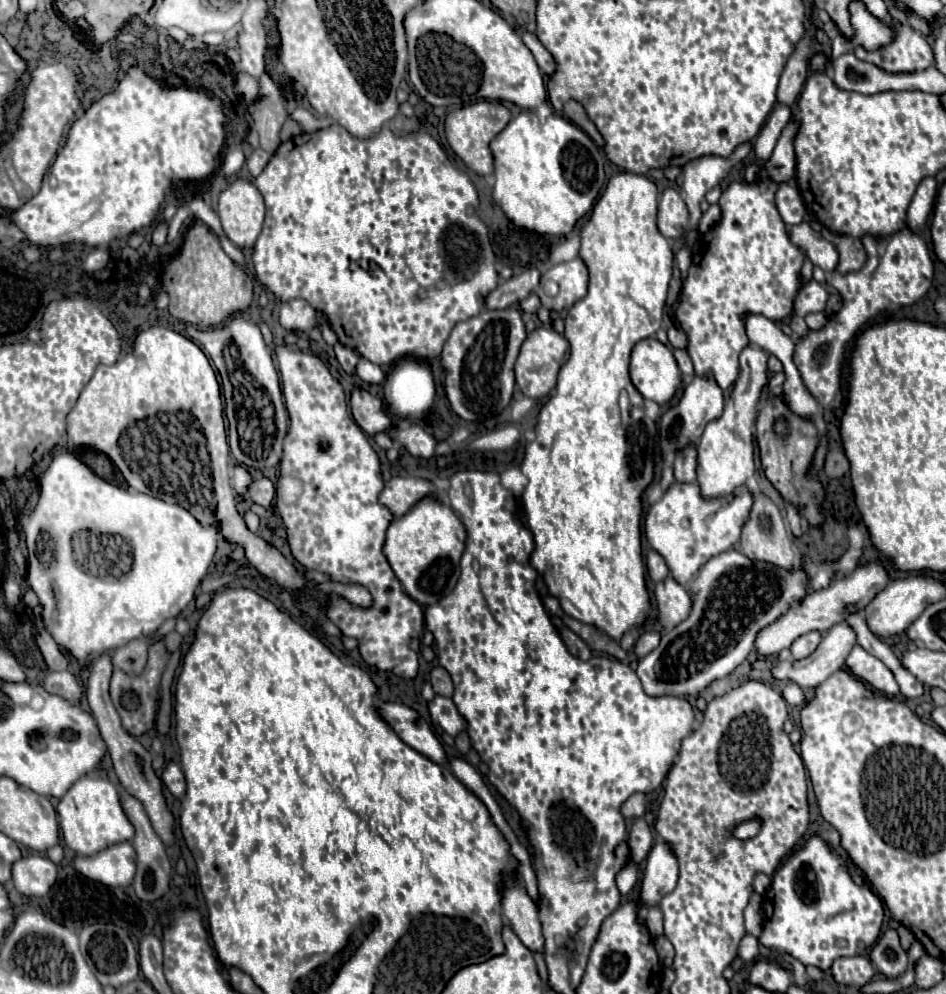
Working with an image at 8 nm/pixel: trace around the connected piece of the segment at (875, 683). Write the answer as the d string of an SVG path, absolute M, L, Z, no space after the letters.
M855 644L853 650L849 652L845 666L855 678L869 684L873 690L887 694L887 696L899 694L899 684L895 682L889 668L881 660L877 660L873 654L863 650L859 644Z

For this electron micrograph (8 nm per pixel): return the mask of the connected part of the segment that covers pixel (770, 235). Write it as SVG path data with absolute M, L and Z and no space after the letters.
M761 174L759 184L731 184L721 194L721 220L711 232L699 238L693 252L693 264L687 272L687 280L683 282L679 302L675 304L675 324L683 328L689 338L687 354L693 360L695 374L705 376L713 372L723 390L731 388L737 378L737 356L741 354L741 348L749 344L741 316L753 312L763 314L773 322L787 320L793 314L793 302L801 288L803 252L789 240L789 232L775 204L777 188L777 182L771 182L767 174Z

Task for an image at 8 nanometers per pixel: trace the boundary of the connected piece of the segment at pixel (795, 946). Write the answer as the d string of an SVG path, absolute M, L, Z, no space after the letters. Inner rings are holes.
M819 834L807 838L803 848L789 854L785 864L777 868L765 902L765 924L759 942L785 950L801 964L813 964L821 970L829 970L839 956L857 956L873 946L885 916L881 898L871 888L861 888L853 882L845 858ZM841 940L845 946L837 946Z

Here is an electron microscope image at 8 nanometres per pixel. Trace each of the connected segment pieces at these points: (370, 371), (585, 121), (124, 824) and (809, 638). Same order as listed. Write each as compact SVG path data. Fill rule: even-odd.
M361 358L357 364L357 376L367 384L379 384L385 378L385 372L381 370L381 366L369 362L367 358Z
M565 104L565 114L577 124L577 126L581 126L601 148L605 146L605 142L603 142L603 136L599 134L599 130L597 130L597 126L589 120L589 116L587 116L587 112L585 112L585 108L581 106L581 104Z
M99 776L79 778L59 800L57 814L59 814L59 824L61 824L65 844L83 856L91 856L107 846L127 842L135 834L131 822L127 820L121 808L119 792L107 778L99 778Z
M807 632L803 636L799 636L793 644L791 644L791 652L793 652L793 658L805 658L809 656L817 644L821 642L821 632Z

